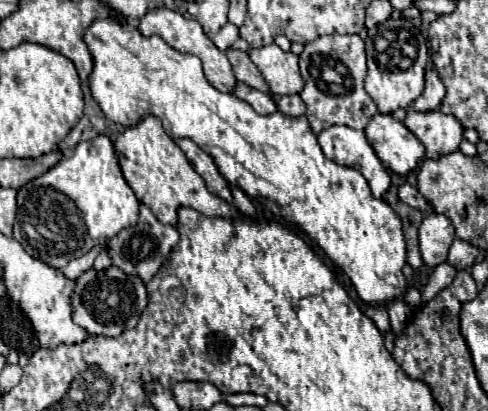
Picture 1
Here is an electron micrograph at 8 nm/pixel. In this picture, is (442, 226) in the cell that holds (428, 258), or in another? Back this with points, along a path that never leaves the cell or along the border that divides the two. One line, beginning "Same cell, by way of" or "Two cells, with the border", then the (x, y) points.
Same cell, by way of (430, 238)

